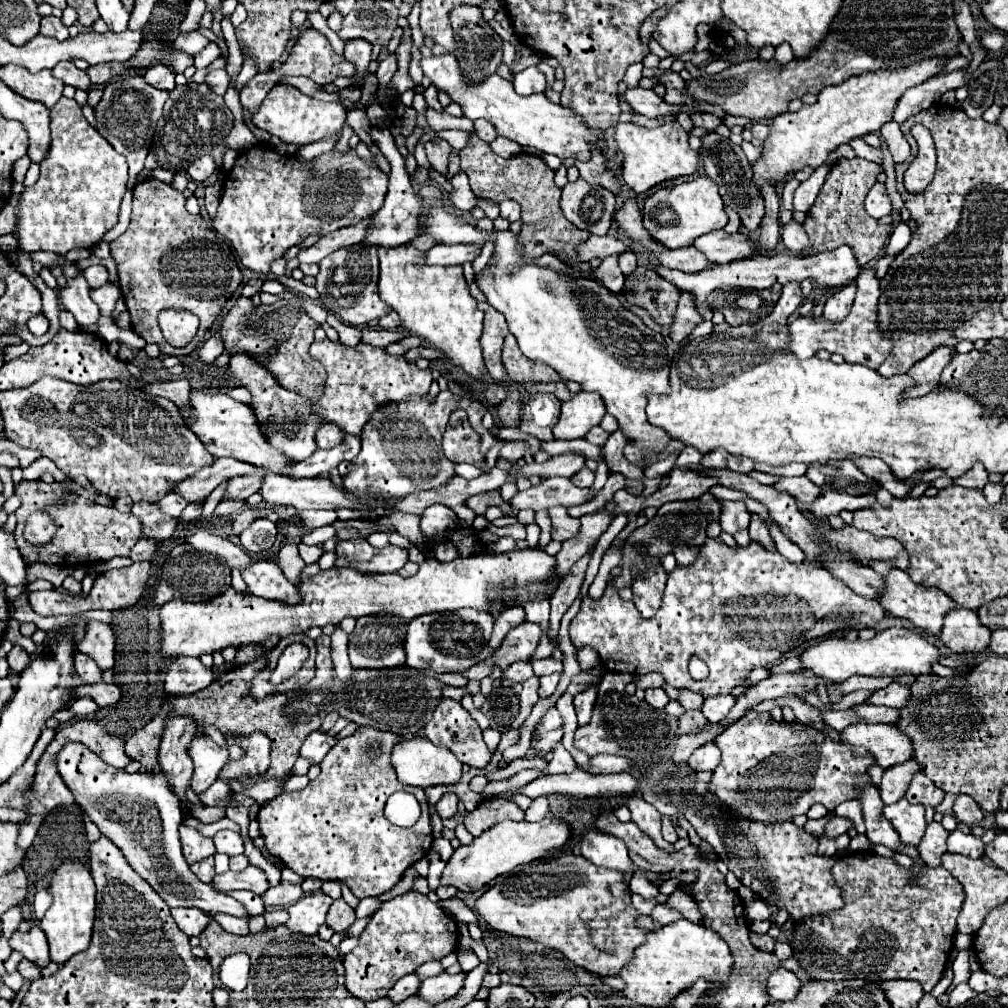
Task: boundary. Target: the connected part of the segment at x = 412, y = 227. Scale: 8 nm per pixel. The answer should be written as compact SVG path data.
M375 126L375 128L371 128L369 136L371 136L373 144L377 144L379 150L383 152L383 156L389 160L391 174L389 174L389 192L385 196L385 204L373 216L373 224L369 228L369 234L367 234L365 242L371 242L375 246L385 246L385 248L403 246L403 244L415 240L417 236L421 236L419 226L423 224L423 220L427 216L427 206L423 204L421 196L417 196L415 190L413 190L413 186L411 186L411 178L409 178L409 174L405 170L405 160L403 160L403 156L399 154L399 150L395 146L393 134L387 128L383 128L383 126Z

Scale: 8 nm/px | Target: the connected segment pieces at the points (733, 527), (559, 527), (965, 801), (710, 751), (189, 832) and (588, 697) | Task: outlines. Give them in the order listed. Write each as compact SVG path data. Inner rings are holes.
M719 500L721 502L721 528L729 534L735 534L741 528L749 526L749 510L743 502L729 502L729 500Z
M555 506L549 510L551 522L553 522L553 540L565 542L579 534L579 520L571 518L563 506Z
M959 794L957 802L955 802L955 806L953 806L953 816L955 816L959 822L963 822L963 824L973 826L973 824L981 824L981 820L983 820L983 810L981 810L971 798Z
M711 742L711 744L705 744L701 748L697 748L691 758L689 758L689 766L699 772L699 770L715 770L717 764L721 760L721 752L719 748Z
M181 826L179 828L181 834L181 844L183 844L183 856L187 860L187 864L195 864L201 862L203 858L209 858L215 854L215 844L211 838L205 838L199 830L189 828L189 826Z
M587 688L587 690L583 690L581 694L575 696L573 704L575 704L577 718L579 718L579 726L585 726L591 720L595 698L597 698L597 690L595 688Z

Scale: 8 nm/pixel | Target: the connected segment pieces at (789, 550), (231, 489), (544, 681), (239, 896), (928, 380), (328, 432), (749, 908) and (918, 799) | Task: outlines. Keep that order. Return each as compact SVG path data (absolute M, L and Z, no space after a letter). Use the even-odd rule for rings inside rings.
M771 522L771 526L769 526L769 534L771 534L777 550L779 550L787 560L791 560L791 562L803 562L803 560L805 560L803 550L801 550L797 544L793 544L791 540L787 540L787 536L783 536L783 532L779 530L779 526L777 526L775 522Z
M245 474L245 476L235 476L231 478L231 482L227 484L227 492L225 496L227 498L249 498L251 494L259 492L261 488L261 482L263 482L265 474Z
M549 674L549 676L541 676L539 678L539 696L541 698L549 698L555 692L557 682L559 682L559 676L561 674Z
M231 892L229 894L231 898L235 898L237 902L241 902L243 906L245 906L245 910L247 910L247 914L249 916L257 916L257 914L263 914L263 902L261 902L261 898L259 896L255 896L253 892Z
M939 346L939 348L935 348L935 352L925 356L923 360L919 360L919 364L911 366L911 370L907 374L915 380L915 388L907 390L907 396L923 396L923 394L929 394L931 390L935 390L939 386L939 376L943 372L943 368L951 362L953 356L955 356L955 348Z
M331 422L321 424L321 426L317 428L317 432L315 432L315 442L317 442L319 448L333 448L333 446L337 446L341 440L343 440L343 436L341 436L339 426L337 426L337 424L331 424Z
M753 900L745 904L745 916L749 920L771 920L771 910L763 900Z
M915 774L915 780L911 782L911 788L907 790L905 796L911 804L923 804L923 806L939 806L945 798L945 792L941 788L937 788L925 774Z

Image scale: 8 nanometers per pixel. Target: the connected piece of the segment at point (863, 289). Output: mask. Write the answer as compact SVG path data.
M863 268L859 274L859 290L855 296L855 302L851 306L851 312L847 318L839 322L829 322L825 316L813 318L813 316L799 316L795 322L791 322L791 352L795 352L797 358L805 360L811 358L819 348L825 348L831 354L841 354L845 362L863 364L867 368L879 368L887 356L893 350L893 340L889 340L883 330L879 328L877 320L877 302L879 302L879 280L875 278L873 268Z

